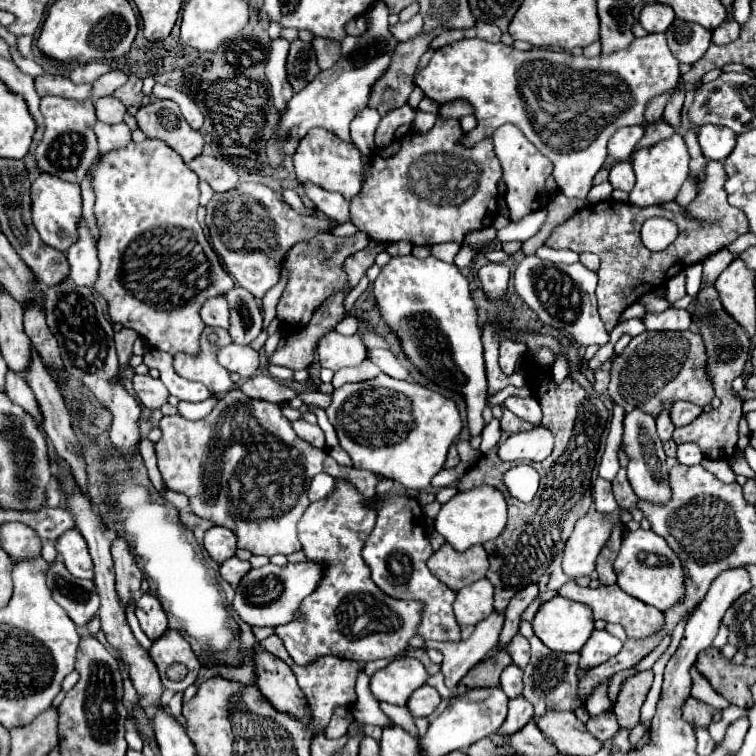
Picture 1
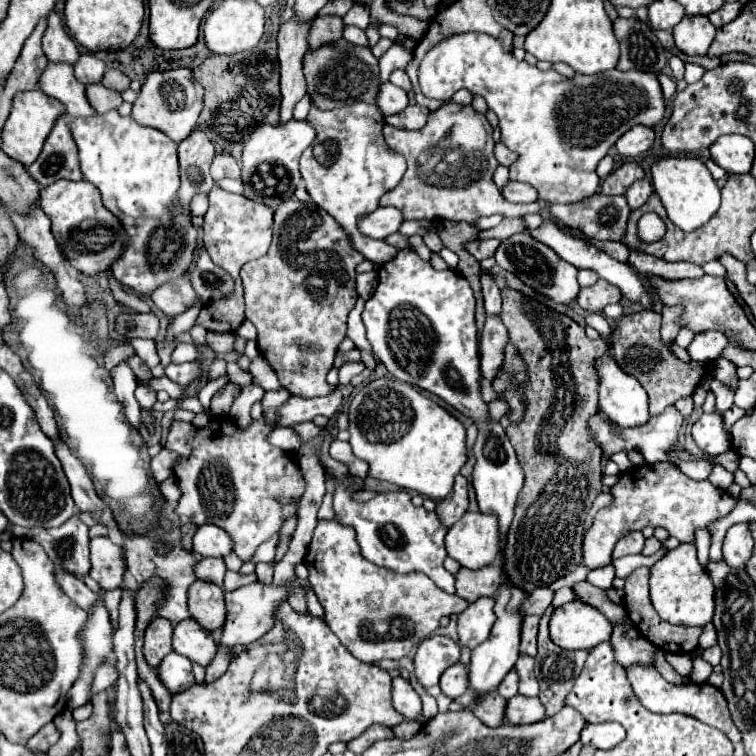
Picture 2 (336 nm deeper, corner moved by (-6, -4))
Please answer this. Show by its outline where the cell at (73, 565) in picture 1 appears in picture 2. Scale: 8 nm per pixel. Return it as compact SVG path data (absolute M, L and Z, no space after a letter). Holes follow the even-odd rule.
M109 538L91 540L91 572L89 576L103 588L115 590L123 584L125 574L125 556L123 548L113 544Z

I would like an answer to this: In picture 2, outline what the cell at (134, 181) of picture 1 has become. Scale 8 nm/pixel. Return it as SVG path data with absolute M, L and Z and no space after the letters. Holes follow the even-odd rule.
M109 110L105 114L95 114L87 118L83 116L71 118L69 128L79 148L79 162L81 162L81 172L85 174L85 180L89 180L99 188L103 196L103 204L107 206L107 210L111 210L115 216L121 218L129 234L129 240L125 242L125 248L123 248L123 256L115 260L115 266L111 268L113 276L121 284L131 286L135 292L149 296L151 290L155 290L155 286L161 286L169 278L177 278L185 274L199 246L199 240L197 240L197 230L191 224L191 218L189 216L175 218L169 206L179 190L177 144L157 128L141 126L131 116L119 116L117 110Z

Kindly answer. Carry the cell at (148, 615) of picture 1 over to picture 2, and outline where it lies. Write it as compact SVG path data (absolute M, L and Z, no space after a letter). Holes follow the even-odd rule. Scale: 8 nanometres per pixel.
M159 616L147 626L143 650L145 650L145 660L153 672L157 672L161 660L173 650L171 640L173 640L173 626L169 620Z

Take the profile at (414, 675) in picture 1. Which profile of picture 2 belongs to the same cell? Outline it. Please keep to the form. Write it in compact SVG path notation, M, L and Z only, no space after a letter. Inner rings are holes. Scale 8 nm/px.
M429 636L425 638L415 654L415 674L419 682L429 688L439 684L441 674L459 660L461 646L449 636Z

